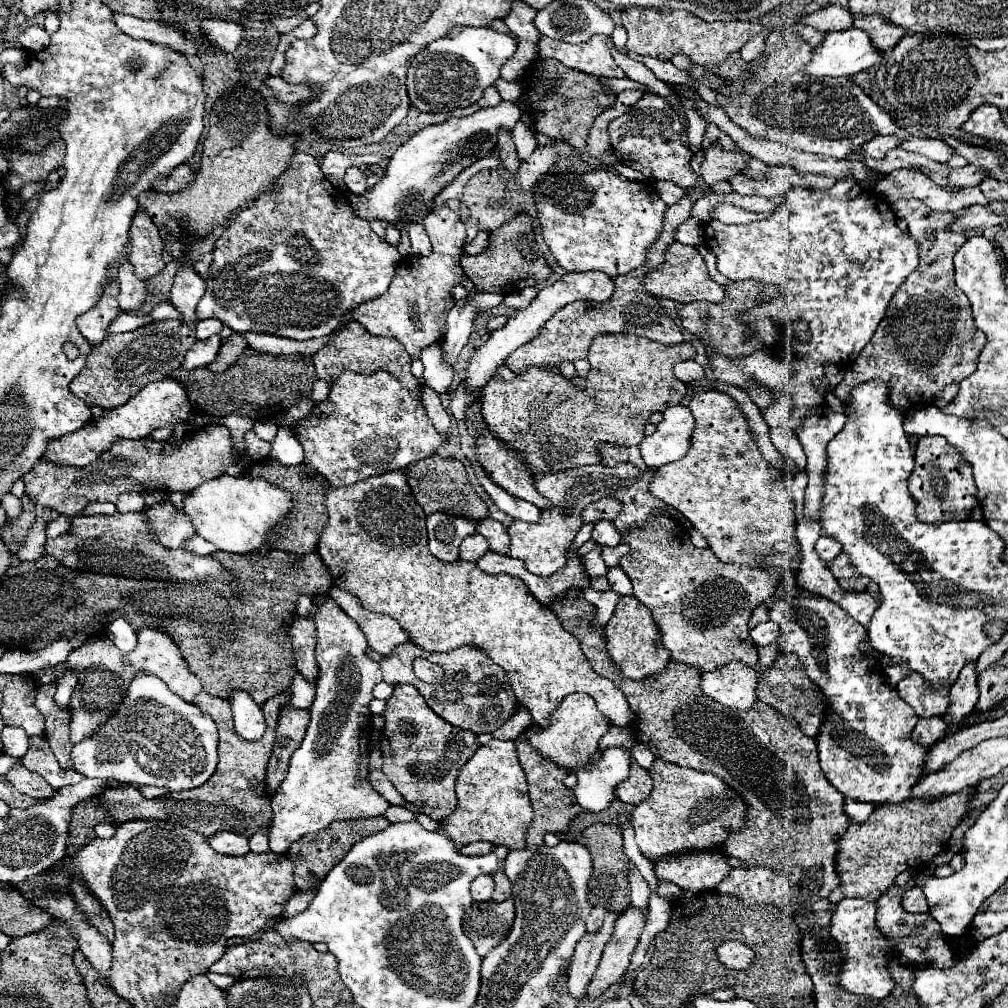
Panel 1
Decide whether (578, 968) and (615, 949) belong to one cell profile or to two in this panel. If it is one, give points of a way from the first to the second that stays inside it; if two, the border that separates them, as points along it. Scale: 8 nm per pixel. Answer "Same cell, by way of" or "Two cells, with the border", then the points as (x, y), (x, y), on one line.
Two cells, with the border (581, 1001), (586, 995), (587, 987), (595, 974), (605, 945), (609, 942), (615, 923), (622, 915), (622, 912)

